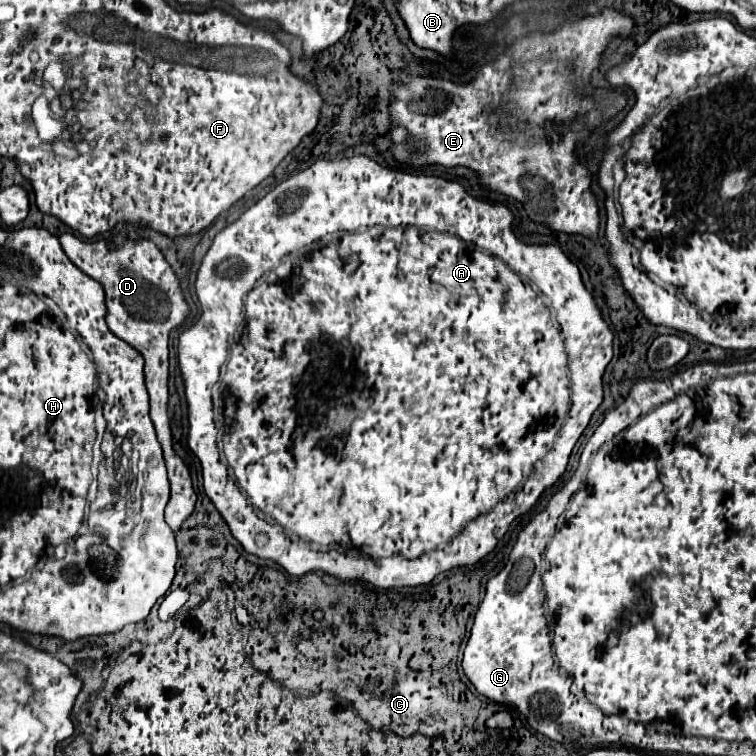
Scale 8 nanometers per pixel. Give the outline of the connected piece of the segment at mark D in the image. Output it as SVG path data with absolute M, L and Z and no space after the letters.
M125 230L125 246L119 250L109 250L105 240L81 240L69 232L59 236L65 254L71 262L83 270L87 276L95 278L105 290L105 306L107 306L107 326L109 330L131 344L145 358L145 386L151 402L151 420L157 430L157 438L163 446L169 482L171 482L171 498L165 508L165 522L173 532L179 532L183 522L191 516L197 494L191 486L189 468L175 454L171 442L171 418L167 412L169 404L169 352L167 340L169 332L185 322L189 316L189 304L185 302L181 284L171 264L165 260L161 250L147 238L135 236L133 230Z

